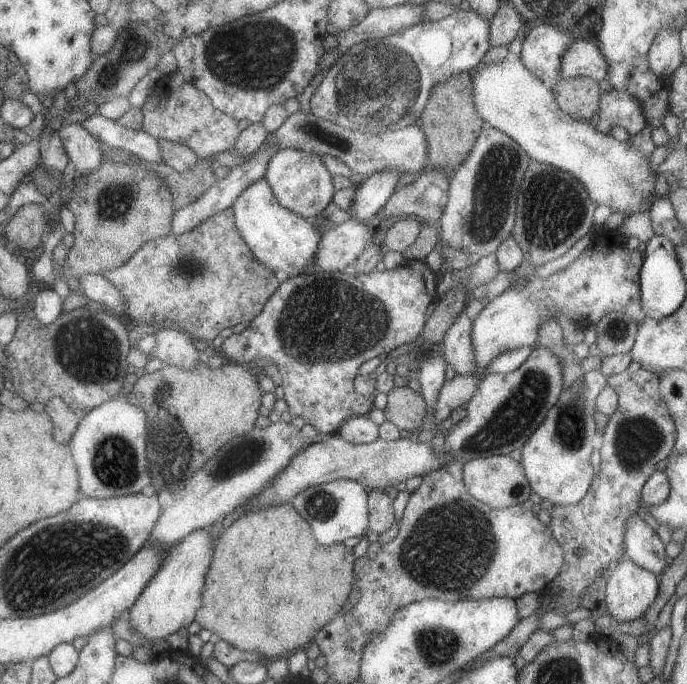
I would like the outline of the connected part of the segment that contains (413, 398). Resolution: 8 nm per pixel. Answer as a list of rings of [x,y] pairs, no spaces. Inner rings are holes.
[[[394,387],[387,394],[387,404],[383,414],[386,421],[391,422],[398,431],[413,433],[419,431],[422,428],[425,412],[427,404],[420,392],[414,392],[408,387]]]

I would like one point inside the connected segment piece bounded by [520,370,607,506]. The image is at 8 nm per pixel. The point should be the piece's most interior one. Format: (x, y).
(555, 459)

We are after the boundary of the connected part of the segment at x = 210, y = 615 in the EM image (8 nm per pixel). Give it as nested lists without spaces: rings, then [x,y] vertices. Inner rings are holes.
[[[290,502],[281,503],[264,509],[245,513],[238,518],[218,536],[215,547],[212,550],[210,568],[205,577],[204,590],[202,592],[202,603],[195,613],[195,622],[201,625],[202,629],[208,630],[216,639],[224,640],[240,651],[253,651],[270,661],[283,655],[290,655],[298,649],[304,649],[313,642],[316,632],[325,626],[337,613],[348,606],[353,600],[353,562],[354,554],[342,543],[331,545],[320,545],[315,542],[310,526],[297,514]]]

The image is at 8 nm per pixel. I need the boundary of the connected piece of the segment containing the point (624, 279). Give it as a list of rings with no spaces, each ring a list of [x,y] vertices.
[[[607,232],[593,234],[593,242],[564,269],[542,280],[528,275],[521,285],[509,286],[492,298],[472,320],[471,344],[474,363],[484,373],[488,364],[505,351],[537,344],[541,321],[559,312],[583,329],[609,311],[630,316],[639,324],[646,316],[640,305],[639,271],[643,262],[641,249],[630,250],[623,236]]]

